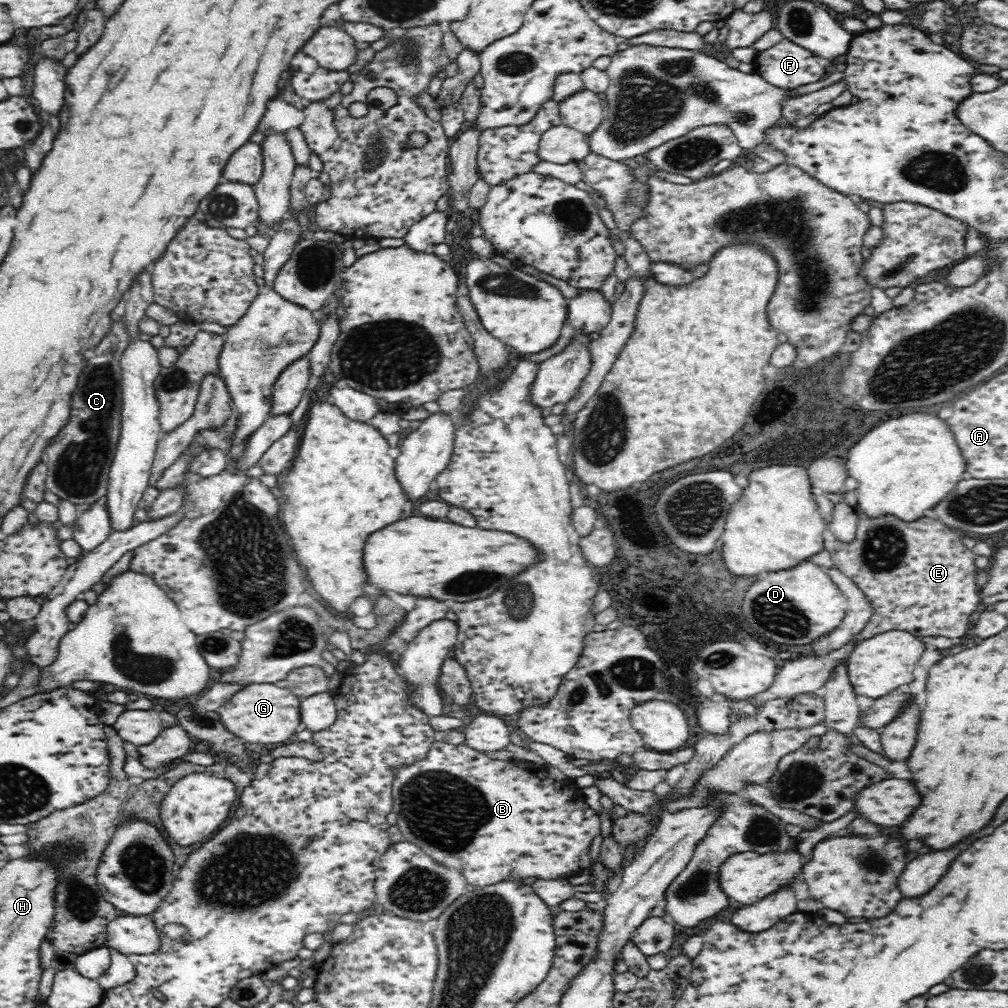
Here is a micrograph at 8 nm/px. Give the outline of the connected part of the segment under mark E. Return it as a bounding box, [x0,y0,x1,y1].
[823,512,980,644]

